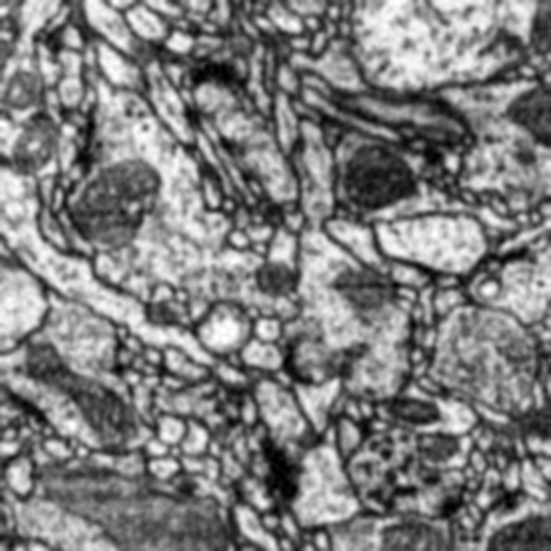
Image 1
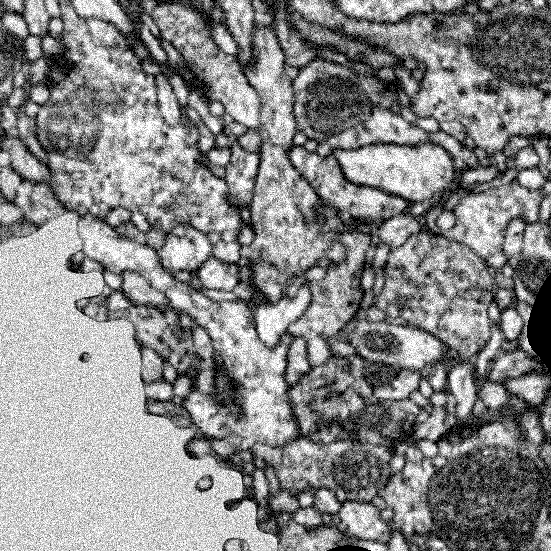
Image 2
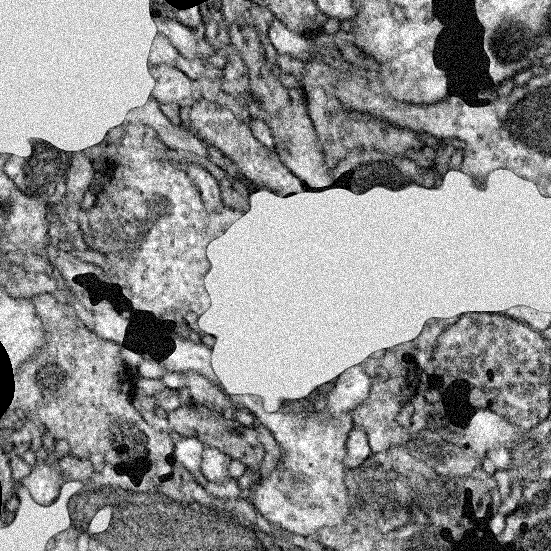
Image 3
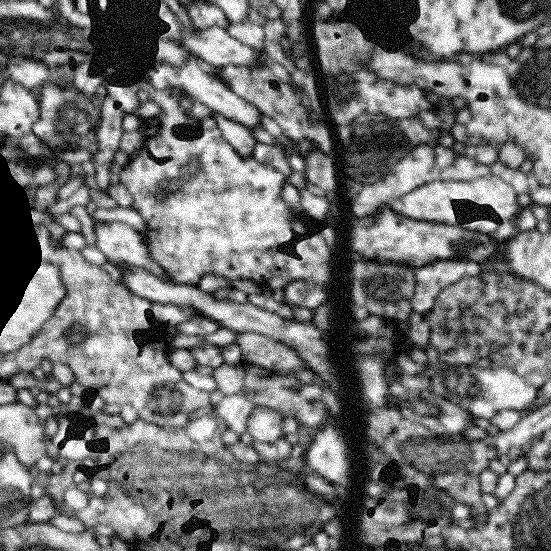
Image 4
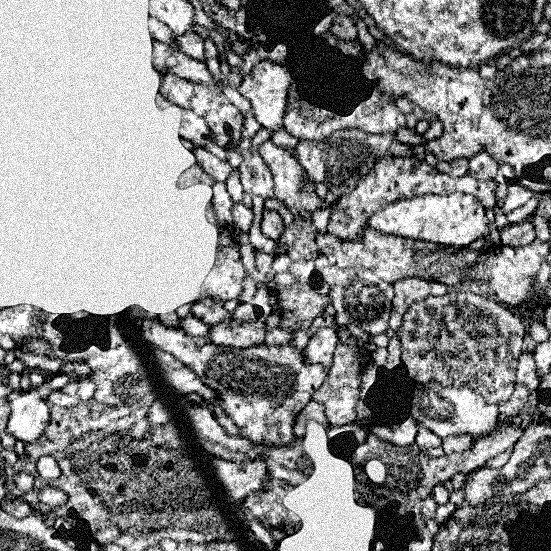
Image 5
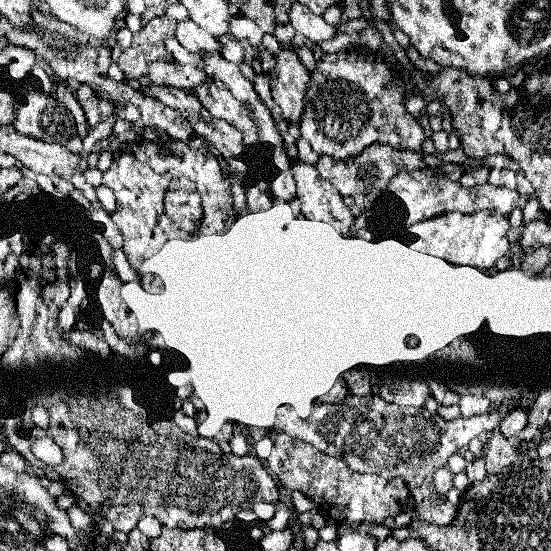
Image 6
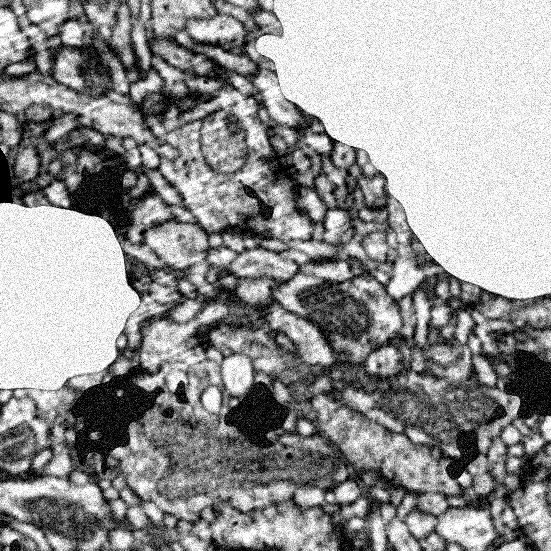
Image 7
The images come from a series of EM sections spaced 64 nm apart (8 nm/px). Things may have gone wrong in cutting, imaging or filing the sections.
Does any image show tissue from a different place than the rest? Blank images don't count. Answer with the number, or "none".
none

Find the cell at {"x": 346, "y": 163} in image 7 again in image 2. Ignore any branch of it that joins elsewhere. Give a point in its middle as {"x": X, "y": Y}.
{"x": 241, "y": 171}

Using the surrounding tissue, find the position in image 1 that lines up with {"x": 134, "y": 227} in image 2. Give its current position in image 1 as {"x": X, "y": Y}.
{"x": 178, "y": 307}

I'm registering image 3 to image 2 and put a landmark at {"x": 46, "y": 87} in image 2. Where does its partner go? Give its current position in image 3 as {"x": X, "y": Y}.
{"x": 89, "y": 192}

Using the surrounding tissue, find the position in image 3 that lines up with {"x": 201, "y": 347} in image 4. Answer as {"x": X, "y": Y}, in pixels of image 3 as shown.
{"x": 160, "y": 390}

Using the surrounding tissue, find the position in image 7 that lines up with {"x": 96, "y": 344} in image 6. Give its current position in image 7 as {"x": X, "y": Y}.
{"x": 142, "y": 264}

